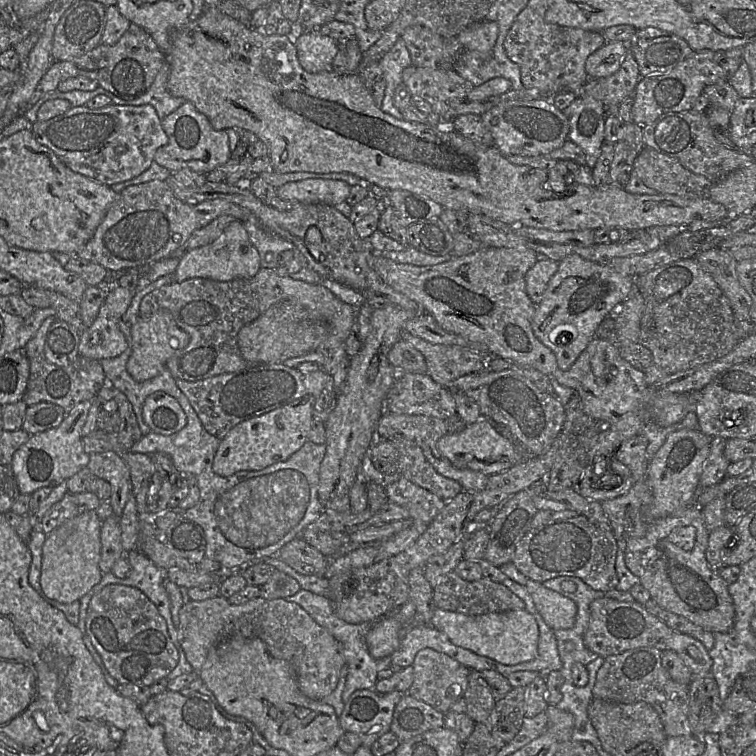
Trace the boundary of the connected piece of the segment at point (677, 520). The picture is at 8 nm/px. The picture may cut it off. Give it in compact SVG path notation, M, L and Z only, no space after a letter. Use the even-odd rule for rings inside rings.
M690 505L678 510L670 516L657 518L647 525L646 534L641 538L630 538L625 546L624 561L627 569L638 579L647 593L647 600L658 608L676 614L703 630L711 633L729 632L735 620L735 610L727 591L727 585L708 566L705 551L708 544L709 531L704 524L701 509Z

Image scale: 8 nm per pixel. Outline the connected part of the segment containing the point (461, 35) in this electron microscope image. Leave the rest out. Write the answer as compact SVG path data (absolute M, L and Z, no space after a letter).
M484 19L463 29L458 33L457 39L466 51L492 56L498 35L498 24Z

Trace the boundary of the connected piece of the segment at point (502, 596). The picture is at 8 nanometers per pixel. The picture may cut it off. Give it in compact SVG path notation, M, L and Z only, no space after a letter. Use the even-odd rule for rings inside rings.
M454 571L439 578L438 583L434 587L433 599L437 608L466 615L481 615L493 612L525 609L524 602L504 584L494 582L485 577L477 581L467 581L462 579Z

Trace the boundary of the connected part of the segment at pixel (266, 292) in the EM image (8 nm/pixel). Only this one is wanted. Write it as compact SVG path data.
M260 268L251 278L216 281L204 278L172 282L148 295L140 304L138 317L148 318L159 310L168 310L176 324L190 337L184 349L166 362L166 369L174 379L196 382L224 373L244 370L248 362L242 357L237 337L240 329L254 321L279 302L293 302L293 319L326 322L329 332L316 351L326 354L344 344L356 320L357 309L336 297L321 284L311 284L280 276L276 269Z

